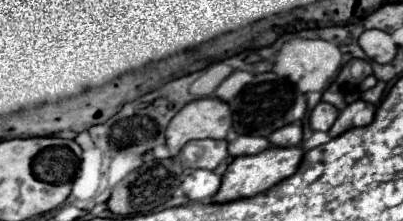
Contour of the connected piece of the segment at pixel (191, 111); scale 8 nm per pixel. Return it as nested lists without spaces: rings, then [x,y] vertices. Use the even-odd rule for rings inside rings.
[[[211,97],[187,103],[169,123],[165,137],[173,157],[179,155],[191,139],[225,139],[231,127],[231,109],[227,103]]]

